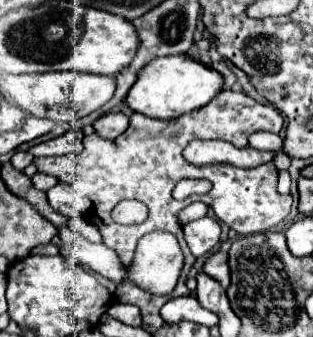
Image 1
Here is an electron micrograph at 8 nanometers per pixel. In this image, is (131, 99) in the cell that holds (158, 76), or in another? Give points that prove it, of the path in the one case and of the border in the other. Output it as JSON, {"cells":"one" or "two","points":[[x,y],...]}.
{"cells":"one","points":[[150,94]]}

